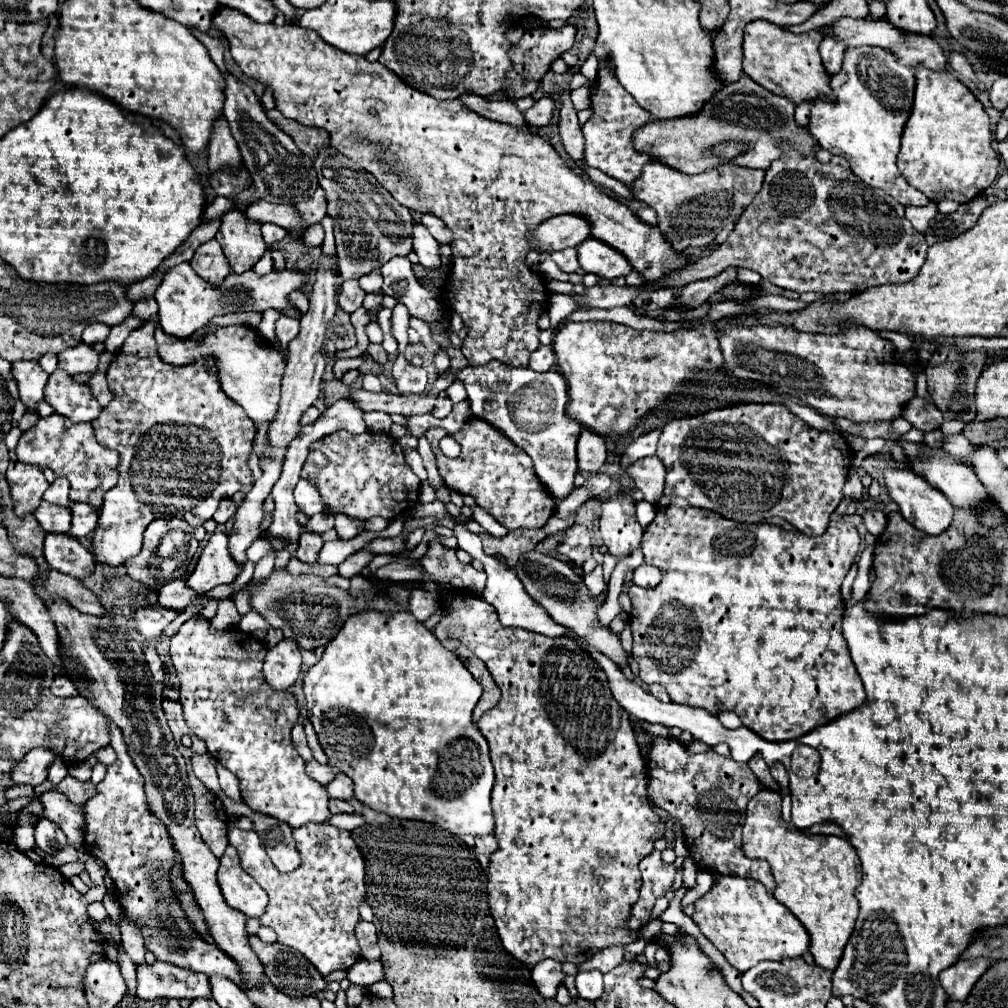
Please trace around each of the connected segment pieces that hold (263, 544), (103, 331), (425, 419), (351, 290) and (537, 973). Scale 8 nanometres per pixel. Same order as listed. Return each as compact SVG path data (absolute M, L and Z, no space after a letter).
M258 538L250 548L248 548L248 560L252 562L258 562L260 558L264 558L268 554L268 550L272 550L270 542L264 540L264 538Z
M96 322L96 324L90 324L90 326L84 330L82 340L84 340L86 344L96 344L96 342L104 342L104 340L108 338L108 334L110 334L110 328L108 328L106 324Z
M416 414L416 416L408 416L408 424L406 424L406 430L410 436L414 438L420 438L426 434L428 428L432 426L438 426L438 418L434 418L432 414Z
M344 282L340 288L340 296L338 296L338 304L342 306L344 312L352 314L354 310L358 310L362 306L366 292L358 286L358 282Z
M542 960L540 964L536 964L530 972L530 978L536 986L536 990L540 992L542 998L554 998L558 988L564 984L566 974L562 972L562 964L558 960Z

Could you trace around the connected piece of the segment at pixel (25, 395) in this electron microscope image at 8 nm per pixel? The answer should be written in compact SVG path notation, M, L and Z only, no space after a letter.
M22 360L12 364L12 378L18 384L20 400L26 408L36 408L40 400L44 400L44 386L48 382L48 374L40 368L36 360Z

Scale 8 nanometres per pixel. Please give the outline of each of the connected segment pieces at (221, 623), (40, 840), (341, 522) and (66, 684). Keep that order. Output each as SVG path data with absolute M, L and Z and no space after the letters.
M226 600L226 602L218 604L214 618L208 620L208 626L212 630L226 630L226 628L230 628L236 622L240 622L240 614L238 614L236 606L230 600Z
M42 818L38 824L36 824L36 830L34 830L34 838L36 838L36 846L40 850L44 850L46 854L54 854L58 850L62 850L66 846L66 836L60 828L56 828L56 824L52 824L50 820Z
M334 514L334 518L336 518L334 530L338 534L338 540L352 540L364 528L364 522L362 520L352 520L352 518L342 516L342 514Z
M56 676L52 682L52 694L60 696L60 698L68 698L68 696L78 696L76 686L72 684L72 680L68 680L66 676Z

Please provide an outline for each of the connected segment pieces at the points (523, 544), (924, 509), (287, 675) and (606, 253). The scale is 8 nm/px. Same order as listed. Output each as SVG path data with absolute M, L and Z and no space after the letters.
M468 522L466 524L474 534L478 534L482 538L482 548L486 554L494 554L494 556L502 556L504 562L508 566L514 568L516 560L520 554L534 550L537 543L554 534L546 534L542 529L516 529L510 530L504 538L494 538L490 536L478 522Z
M888 468L884 472L886 478L886 490L892 496L892 500L900 506L902 516L916 528L920 528L922 532L930 534L930 536L938 536L944 530L948 530L948 526L952 524L952 516L954 516L954 506L948 504L948 498L944 494L940 494L940 490L928 486L928 482L920 476L916 476L914 472L910 472L910 468L898 470L898 468Z
M282 640L268 650L264 660L264 680L274 690L288 690L300 674L302 654L294 640Z
M594 238L584 240L584 244L578 244L576 254L578 254L578 264L584 272L596 274L606 280L628 276L632 272L630 262L618 250L612 250L608 244Z

